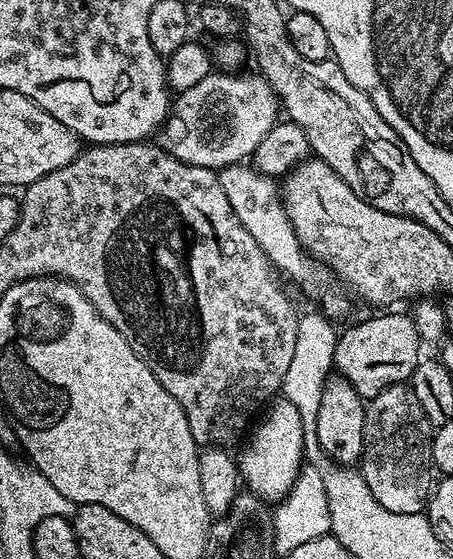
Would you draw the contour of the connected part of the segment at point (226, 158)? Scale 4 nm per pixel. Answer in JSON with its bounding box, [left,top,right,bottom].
[157,70,281,168]

